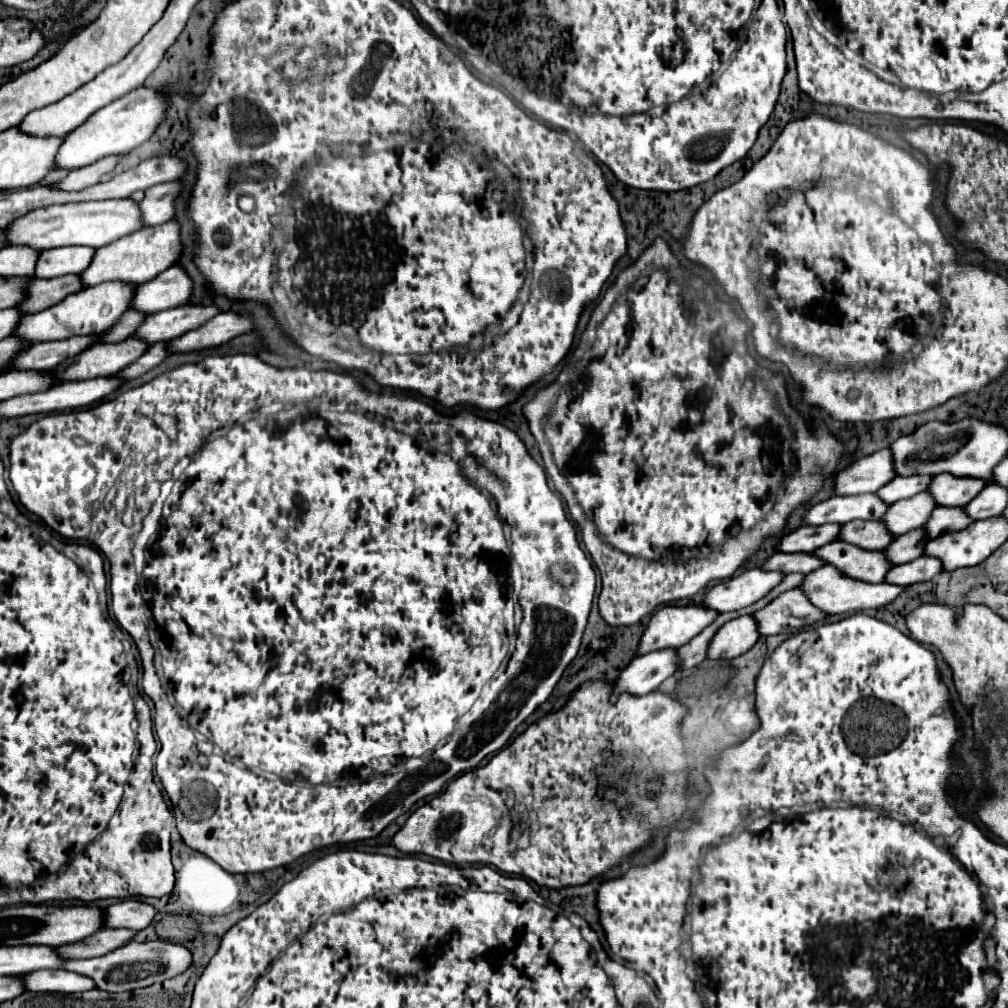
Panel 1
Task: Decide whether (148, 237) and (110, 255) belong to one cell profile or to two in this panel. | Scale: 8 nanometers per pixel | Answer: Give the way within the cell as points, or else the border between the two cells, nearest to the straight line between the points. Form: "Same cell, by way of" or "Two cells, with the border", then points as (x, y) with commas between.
Same cell, by way of (136, 244)

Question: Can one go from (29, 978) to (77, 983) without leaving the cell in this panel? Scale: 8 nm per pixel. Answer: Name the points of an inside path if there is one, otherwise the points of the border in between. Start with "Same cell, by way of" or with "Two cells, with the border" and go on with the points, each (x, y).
Same cell, by way of (53, 981)

